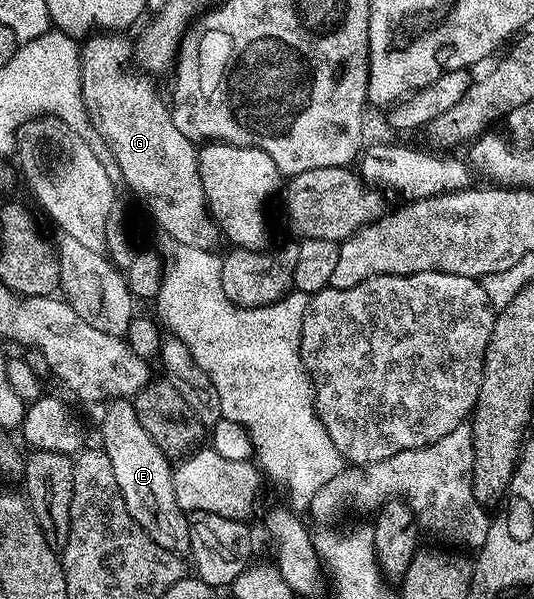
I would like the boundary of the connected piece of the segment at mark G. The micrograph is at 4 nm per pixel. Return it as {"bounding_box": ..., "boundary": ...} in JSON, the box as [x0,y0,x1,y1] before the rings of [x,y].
{"bounding_box":[80,30,222,250],"boundary":[[[104,30],[99,34],[92,34],[83,41],[80,49],[81,54],[81,88],[82,98],[85,102],[85,108],[88,111],[88,116],[92,120],[95,129],[99,131],[99,135],[103,137],[107,151],[112,151],[112,156],[116,159],[116,164],[120,167],[120,172],[124,175],[124,180],[144,199],[144,204],[148,207],[150,215],[156,219],[156,224],[169,236],[172,240],[177,240],[175,243],[181,248],[193,248],[194,250],[216,250],[219,249],[219,244],[222,244],[222,233],[220,228],[212,218],[211,212],[208,211],[208,203],[206,202],[206,194],[202,190],[202,178],[200,177],[200,157],[198,148],[193,141],[186,138],[186,134],[182,134],[182,130],[178,130],[178,126],[174,126],[172,114],[169,105],[162,97],[156,93],[156,88],[151,84],[147,75],[141,74],[139,71],[128,72],[128,63],[133,63],[134,60],[134,44],[133,41],[128,41],[124,34],[113,34],[111,31]]]}

